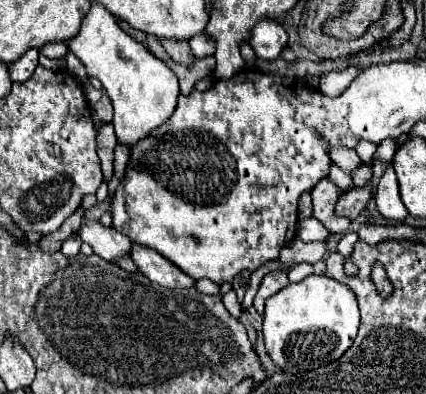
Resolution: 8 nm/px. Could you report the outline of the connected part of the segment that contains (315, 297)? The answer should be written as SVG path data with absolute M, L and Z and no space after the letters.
M311 274L297 284L289 284L267 300L263 314L265 348L271 360L291 374L301 374L339 360L353 344L359 328L359 308L355 294L327 276Z

